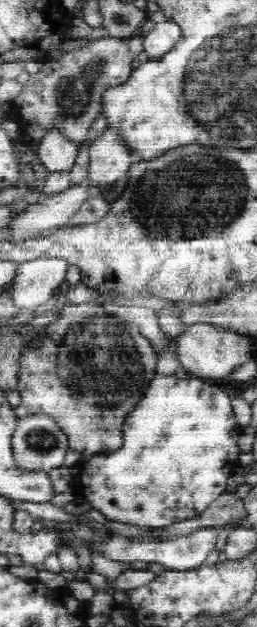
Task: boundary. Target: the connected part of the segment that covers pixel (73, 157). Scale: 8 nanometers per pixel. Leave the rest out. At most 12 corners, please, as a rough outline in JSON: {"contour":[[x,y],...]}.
{"contour":[[48,133],[37,150],[49,172],[69,173],[80,145]]}

